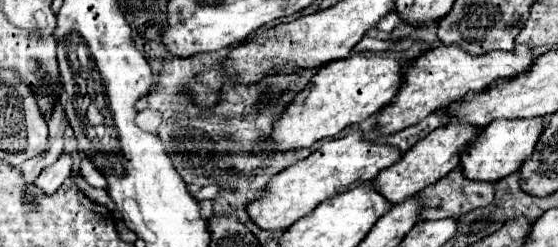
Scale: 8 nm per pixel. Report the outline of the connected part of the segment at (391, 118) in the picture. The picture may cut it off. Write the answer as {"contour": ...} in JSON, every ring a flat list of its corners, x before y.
{"contour":[[457,45,435,47,419,55,413,63,409,63,409,67,405,67,405,83,401,83,401,91,397,91,397,97,393,97,393,101,379,111,375,129,379,135,391,135,405,127,417,125,427,115,449,107,449,103,453,103,455,99,463,99,467,93,481,93,497,79,509,79,527,71,533,61,533,51,521,45,517,45,511,53,493,51,479,57,465,53]]}

